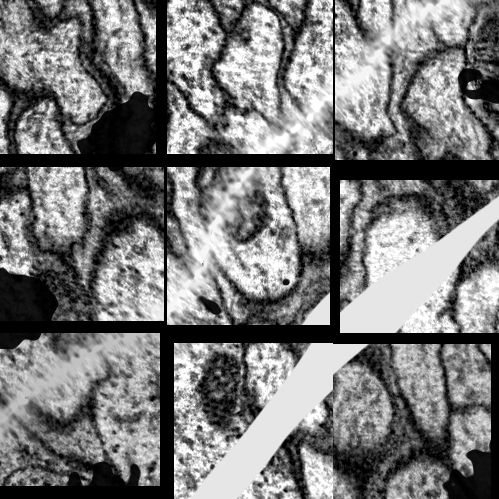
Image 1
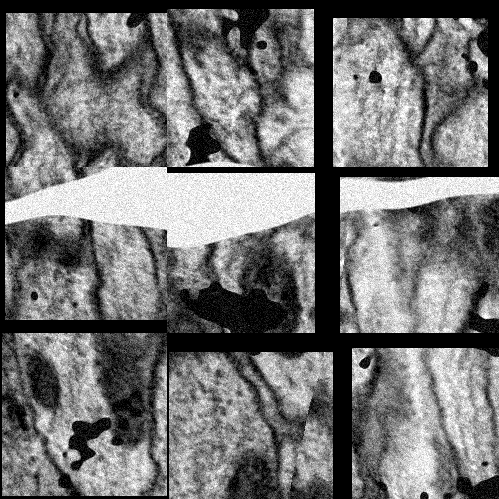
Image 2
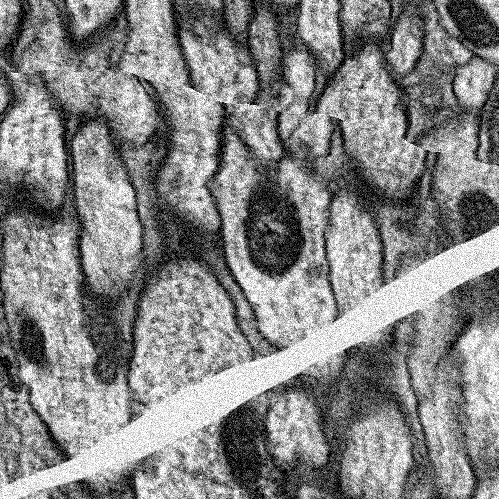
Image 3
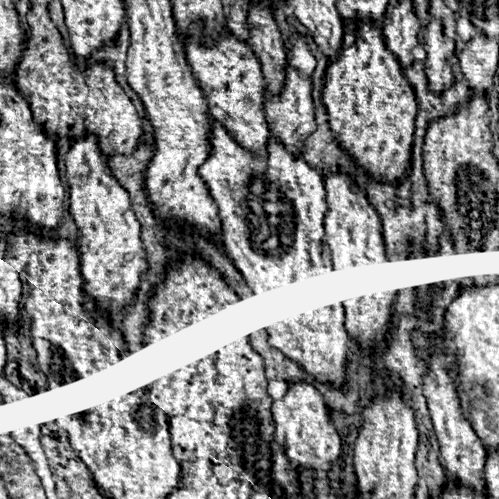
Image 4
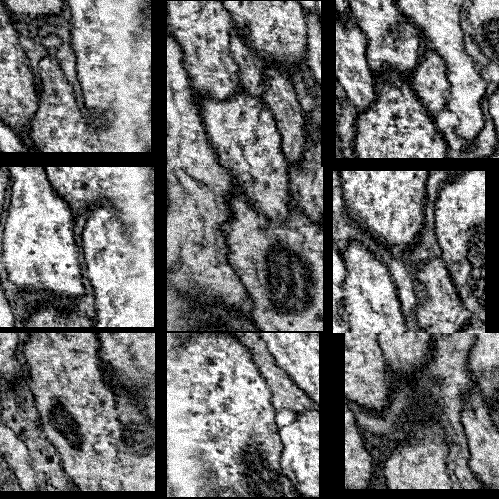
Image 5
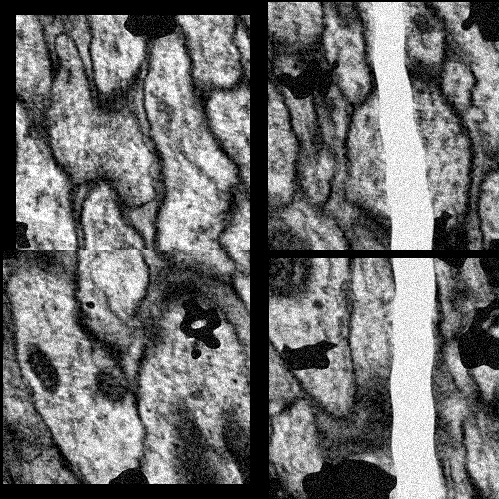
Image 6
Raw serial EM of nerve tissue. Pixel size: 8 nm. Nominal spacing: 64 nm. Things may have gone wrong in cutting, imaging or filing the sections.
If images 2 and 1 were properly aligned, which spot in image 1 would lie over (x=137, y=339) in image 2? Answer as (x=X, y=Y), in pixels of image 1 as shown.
(x=74, y=257)

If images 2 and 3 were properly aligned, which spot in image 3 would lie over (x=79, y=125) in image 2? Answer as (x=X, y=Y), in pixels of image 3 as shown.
(x=74, y=87)

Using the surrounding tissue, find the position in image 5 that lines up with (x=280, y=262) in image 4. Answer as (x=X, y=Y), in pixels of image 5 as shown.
(x=300, y=319)

